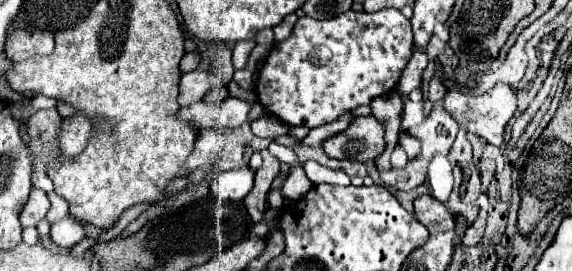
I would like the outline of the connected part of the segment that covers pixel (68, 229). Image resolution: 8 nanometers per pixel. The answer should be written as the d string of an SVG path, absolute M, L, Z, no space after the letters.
M68 215L68 217L60 219L60 221L56 221L52 225L50 233L52 233L52 241L58 247L70 249L70 247L74 247L76 243L80 243L86 237L86 227L80 221L76 221L74 217Z

